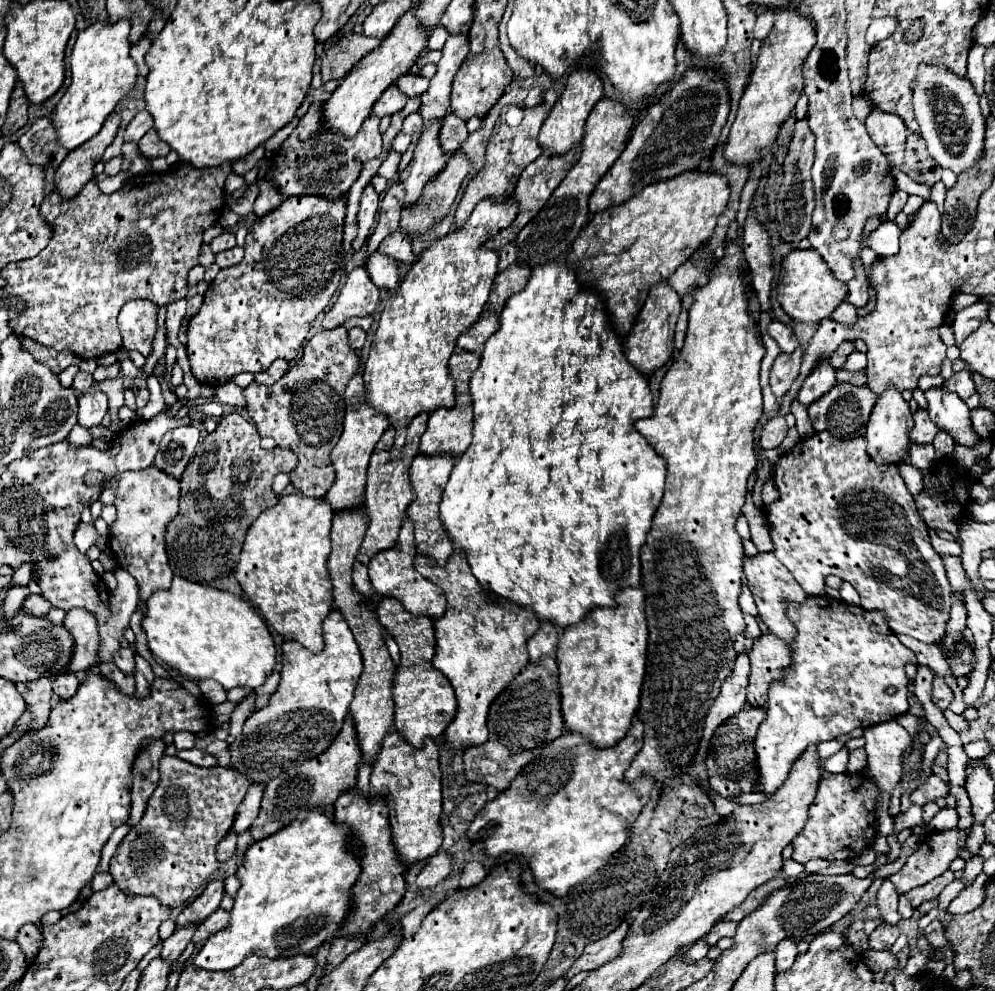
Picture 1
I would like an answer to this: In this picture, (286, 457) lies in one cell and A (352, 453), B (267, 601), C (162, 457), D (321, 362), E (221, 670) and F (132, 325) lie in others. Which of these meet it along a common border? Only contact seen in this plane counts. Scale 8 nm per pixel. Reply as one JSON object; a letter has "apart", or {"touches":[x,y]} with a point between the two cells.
{"A":"apart","B":{"touches":[243,542]},"C":{"touches":[190,459]},"D":{"touches":[293,453]},"E":{"touches":[208,585]},"F":"apart"}

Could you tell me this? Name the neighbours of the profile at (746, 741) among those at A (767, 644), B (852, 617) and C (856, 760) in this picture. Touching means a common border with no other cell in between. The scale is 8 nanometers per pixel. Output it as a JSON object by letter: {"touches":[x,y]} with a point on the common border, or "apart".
{"A":{"touches":[754,706]},"B":{"touches":[755,749]},"C":"apart"}

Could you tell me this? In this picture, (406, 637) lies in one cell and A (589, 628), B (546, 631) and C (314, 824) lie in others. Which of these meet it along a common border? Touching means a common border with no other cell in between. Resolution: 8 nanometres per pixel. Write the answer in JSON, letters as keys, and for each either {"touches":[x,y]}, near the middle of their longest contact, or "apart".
{"A":"apart","B":"apart","C":"apart"}

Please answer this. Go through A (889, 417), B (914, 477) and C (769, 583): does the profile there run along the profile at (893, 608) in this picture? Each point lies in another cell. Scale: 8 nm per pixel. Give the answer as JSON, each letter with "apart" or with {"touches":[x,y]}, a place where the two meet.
{"A":{"touches":[873,458]},"B":{"touches":[904,481]},"C":{"touches":[790,572]}}

